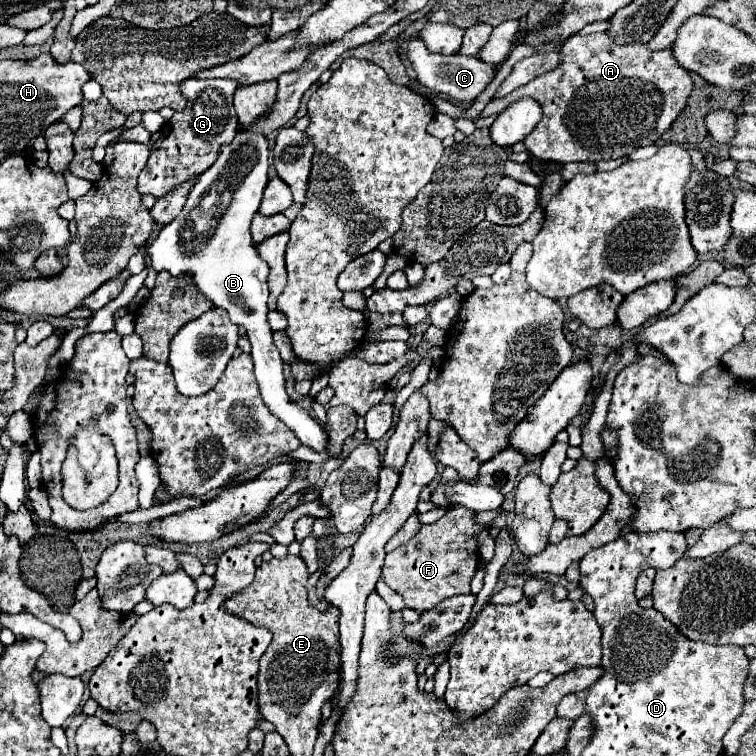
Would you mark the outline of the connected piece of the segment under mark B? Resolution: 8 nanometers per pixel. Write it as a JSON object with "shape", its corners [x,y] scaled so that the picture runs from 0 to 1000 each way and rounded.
{"shape":[[[316,172],[313,180],[292,193],[292,201],[282,220],[261,233],[255,249],[250,251],[245,275],[237,286],[213,302],[208,315],[194,328],[200,339],[200,352],[205,360],[224,360],[226,365],[250,365],[255,378],[276,394],[284,407],[303,413],[308,429],[321,431],[327,447],[332,450],[332,474],[337,479],[337,497],[345,513],[348,532],[353,540],[369,550],[398,587],[433,598],[433,579],[427,566],[396,537],[388,534],[377,519],[374,476],[358,450],[358,434],[353,429],[353,365],[356,349],[345,344],[340,328],[332,317],[332,288],[340,283],[348,251],[356,241],[356,188],[353,180],[335,177],[329,172]]]}

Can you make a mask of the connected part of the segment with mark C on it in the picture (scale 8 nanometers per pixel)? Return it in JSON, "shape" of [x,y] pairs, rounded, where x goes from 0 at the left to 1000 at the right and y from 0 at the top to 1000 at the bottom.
{"shape":[[[544,53],[538,71],[552,95],[552,106],[560,114],[565,114],[567,119],[573,119],[578,124],[589,124],[589,127],[594,127],[594,132],[610,135],[610,138],[626,138],[657,98],[657,87],[642,85],[634,77],[618,77],[610,71],[599,71],[599,74],[573,71],[562,63],[562,58],[557,53]]]}

